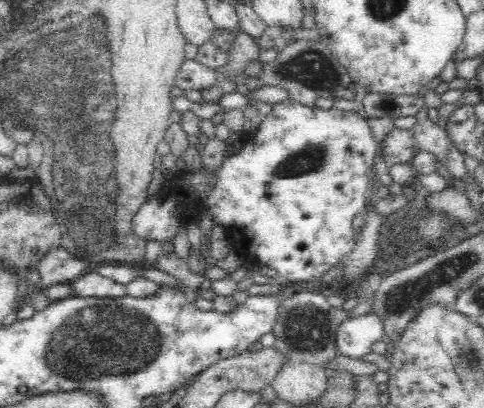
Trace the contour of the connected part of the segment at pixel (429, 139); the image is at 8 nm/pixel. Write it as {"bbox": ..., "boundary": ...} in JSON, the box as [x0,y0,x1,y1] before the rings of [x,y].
{"bbox":[412,105,451,164],"boundary":[[[426,105],[422,106],[415,115],[417,123],[412,129],[415,136],[416,147],[419,150],[432,153],[437,163],[444,164],[448,151],[450,151],[451,139],[444,132],[442,126],[435,123],[432,110]]]}

